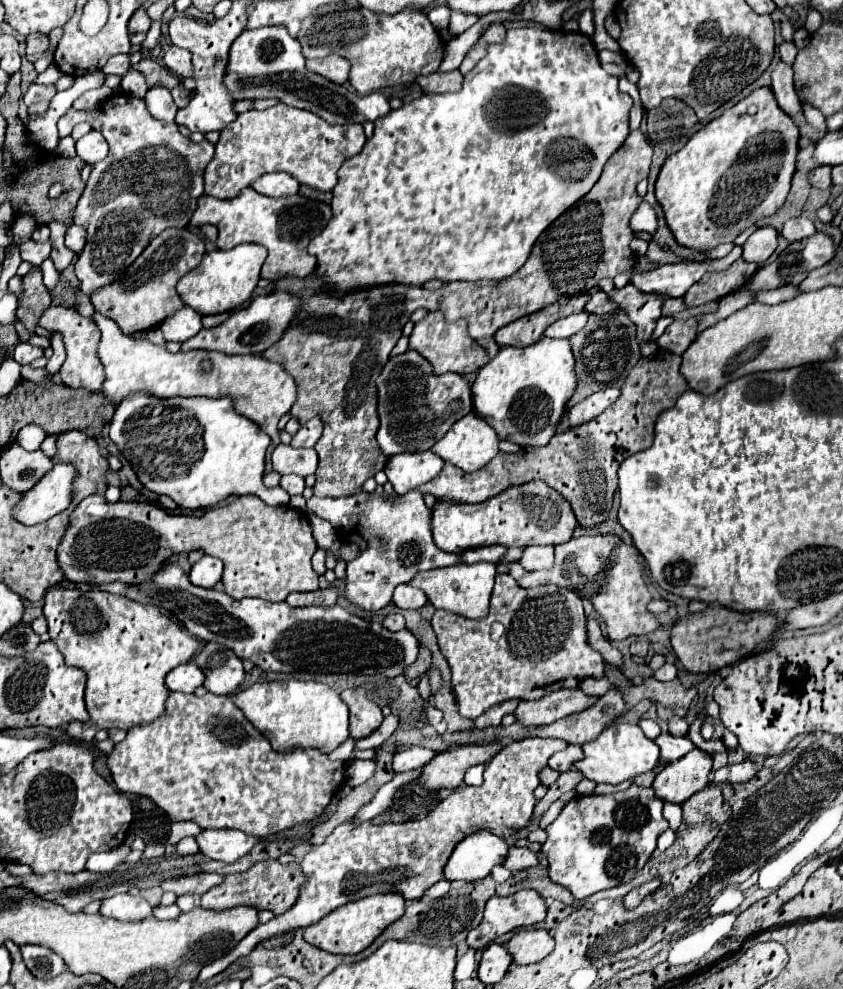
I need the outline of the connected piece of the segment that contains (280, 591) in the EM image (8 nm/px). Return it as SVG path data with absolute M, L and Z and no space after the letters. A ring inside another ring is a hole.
M94 494L94 496L88 496L86 500L82 500L78 504L78 508L72 512L70 516L70 526L58 546L58 564L64 572L64 576L70 580L70 582L86 582L86 584L108 584L108 582L124 582L124 584L140 584L144 580L148 580L154 572L158 572L158 568L172 556L172 554L182 554L182 552L192 552L192 550L198 550L202 548L206 554L214 556L214 558L220 558L224 562L224 592L230 594L232 598L240 600L240 598L246 598L246 596L252 596L252 598L262 598L262 600L268 600L268 602L282 602L286 600L288 594L292 592L312 592L312 590L318 590L318 574L314 572L310 560L312 560L312 554L316 552L316 540L312 538L312 528L308 524L308 516L304 512L298 512L294 510L292 506L268 506L264 504L258 496L236 496L232 500L228 500L226 506L220 506L212 512L206 512L204 516L200 518L194 518L194 516L176 516L176 514L166 514L160 506L156 504L140 504L140 502L116 502L116 504L110 504L106 502L106 498L102 494Z

